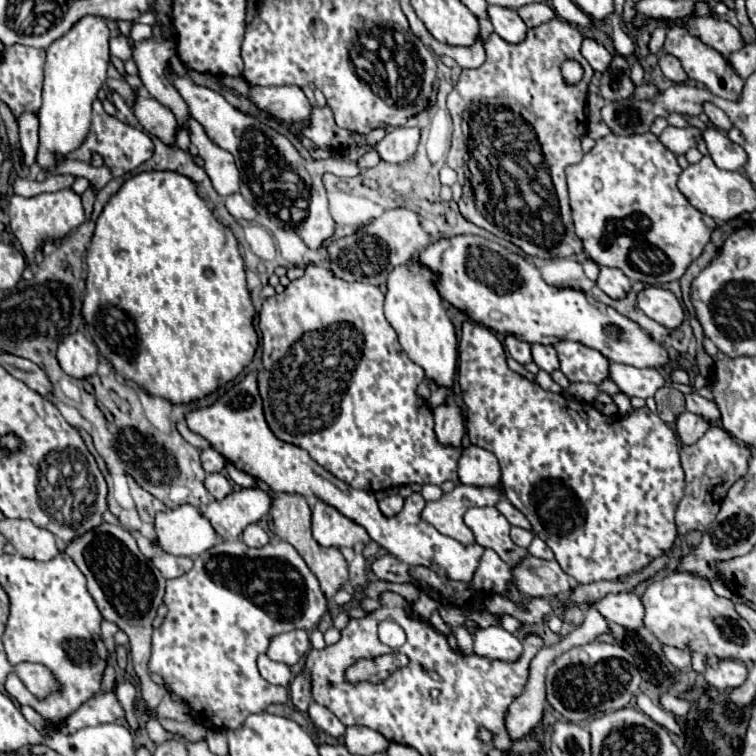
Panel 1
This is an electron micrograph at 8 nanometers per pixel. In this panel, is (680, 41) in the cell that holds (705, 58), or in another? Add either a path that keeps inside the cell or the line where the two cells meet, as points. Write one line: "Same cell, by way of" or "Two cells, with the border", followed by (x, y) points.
Same cell, by way of (693, 53)

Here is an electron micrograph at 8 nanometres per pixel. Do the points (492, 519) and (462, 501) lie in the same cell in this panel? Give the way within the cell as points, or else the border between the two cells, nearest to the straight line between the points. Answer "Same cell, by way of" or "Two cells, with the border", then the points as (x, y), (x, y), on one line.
Two cells, with the border (475, 542), (473, 532), (471, 532), (471, 529), (465, 524), (464, 515), (467, 513), (467, 510), (470, 510), (474, 507), (496, 507)

